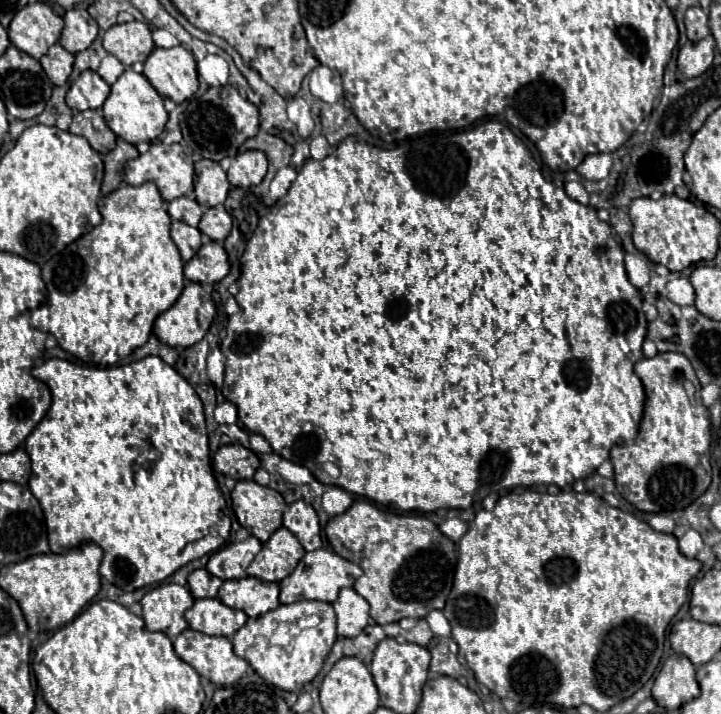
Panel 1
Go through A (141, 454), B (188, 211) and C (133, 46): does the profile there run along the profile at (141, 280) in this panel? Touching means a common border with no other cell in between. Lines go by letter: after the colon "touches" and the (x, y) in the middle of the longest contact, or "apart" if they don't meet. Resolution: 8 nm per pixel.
A: touches (104, 365)
B: touches (167, 211)
C: apart

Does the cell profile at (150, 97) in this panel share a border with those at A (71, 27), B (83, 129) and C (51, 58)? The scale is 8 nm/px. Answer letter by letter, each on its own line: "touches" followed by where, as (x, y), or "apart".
A: apart
B: touches (107, 123)
C: apart

